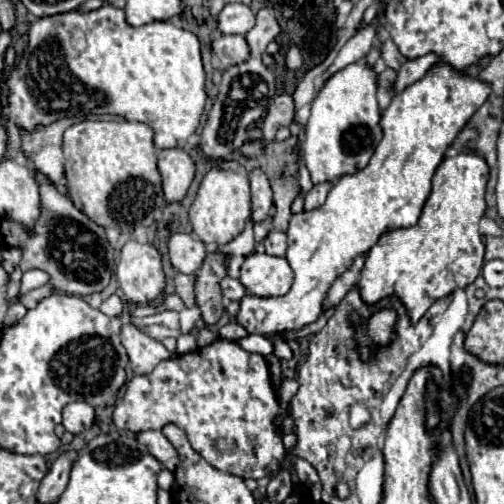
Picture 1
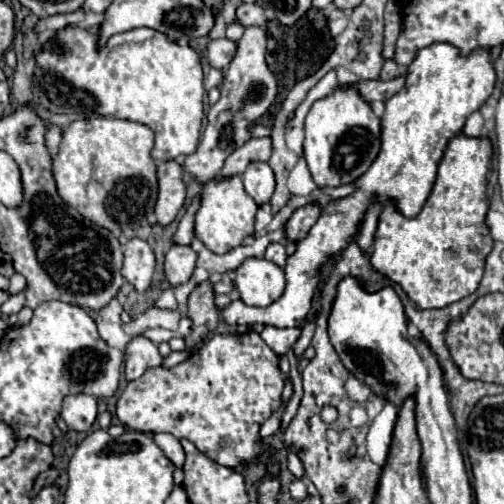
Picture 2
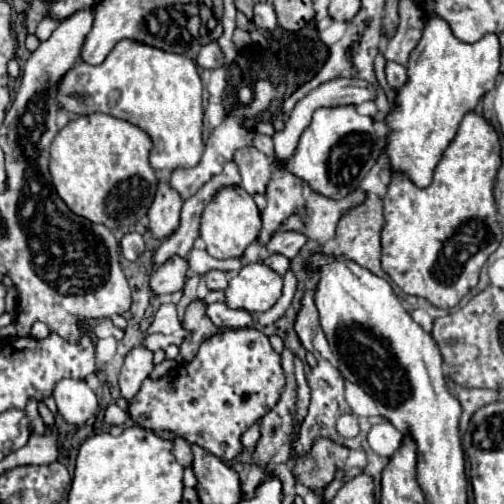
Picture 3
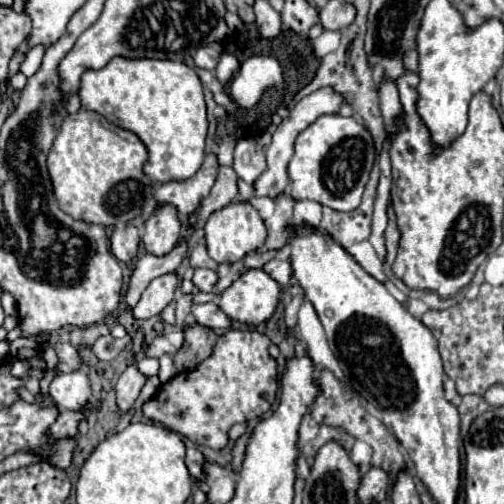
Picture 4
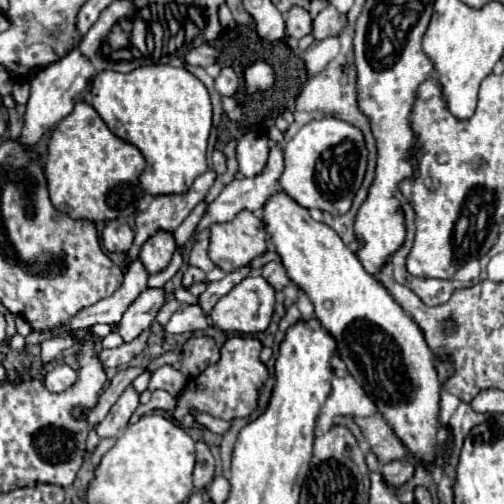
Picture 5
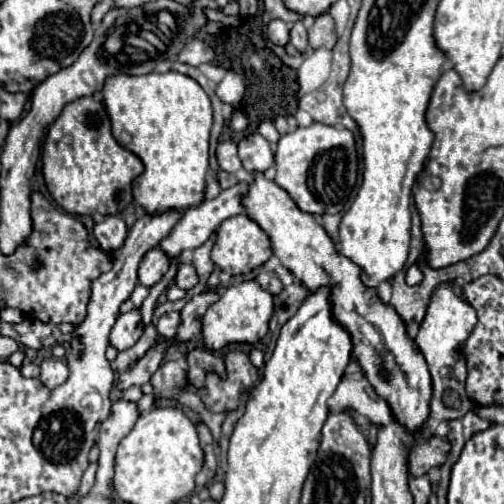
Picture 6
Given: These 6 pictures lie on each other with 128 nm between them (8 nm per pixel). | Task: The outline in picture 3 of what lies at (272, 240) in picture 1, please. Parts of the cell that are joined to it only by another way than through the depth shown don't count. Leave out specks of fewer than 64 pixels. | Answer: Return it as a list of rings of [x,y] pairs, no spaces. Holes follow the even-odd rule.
[[[272,254],[272,256],[268,256],[268,258],[264,260],[264,264],[270,266],[270,268],[272,268],[274,272],[278,272],[280,276],[284,276],[286,270],[290,268],[290,260],[288,260],[286,256],[282,256],[282,254]]]

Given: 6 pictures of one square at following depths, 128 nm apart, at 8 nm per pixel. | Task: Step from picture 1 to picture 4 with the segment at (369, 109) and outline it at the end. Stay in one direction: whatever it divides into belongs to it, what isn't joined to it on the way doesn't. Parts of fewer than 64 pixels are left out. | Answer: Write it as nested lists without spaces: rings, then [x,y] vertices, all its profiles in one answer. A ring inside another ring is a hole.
[[[324,114],[320,116],[314,124],[310,124],[300,136],[296,138],[296,152],[288,164],[288,176],[292,180],[290,184],[290,194],[296,200],[316,200],[328,208],[340,210],[340,212],[350,212],[358,208],[364,186],[368,182],[372,164],[374,164],[374,140],[372,134],[364,124],[360,124],[354,116],[340,116],[340,114]]]

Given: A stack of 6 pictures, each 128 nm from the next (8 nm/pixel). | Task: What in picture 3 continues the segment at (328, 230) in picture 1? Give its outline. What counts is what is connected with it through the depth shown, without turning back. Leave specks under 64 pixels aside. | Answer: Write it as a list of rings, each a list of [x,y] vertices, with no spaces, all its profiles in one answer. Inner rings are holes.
[[[428,18],[424,34],[408,58],[406,84],[396,92],[394,108],[390,108],[384,118],[384,124],[388,126],[384,150],[390,158],[390,172],[404,174],[418,188],[426,188],[432,182],[434,168],[446,146],[456,136],[462,118],[494,88],[500,72],[498,68],[498,36],[488,34],[480,42],[464,44],[452,36],[444,20]],[[210,304],[208,308],[208,316],[210,320],[218,326],[218,328],[246,328],[246,326],[252,326],[254,322],[254,316],[252,312],[244,310],[244,308],[230,308],[228,304]]]

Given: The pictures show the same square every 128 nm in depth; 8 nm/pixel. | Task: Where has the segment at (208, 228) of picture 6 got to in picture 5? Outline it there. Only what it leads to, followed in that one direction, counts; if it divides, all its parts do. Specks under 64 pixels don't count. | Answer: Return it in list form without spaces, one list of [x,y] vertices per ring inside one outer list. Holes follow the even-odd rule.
[[[280,142],[280,144],[276,144],[276,146],[270,148],[268,164],[264,166],[264,170],[262,170],[258,176],[254,176],[254,178],[242,178],[242,180],[232,180],[232,182],[220,192],[220,196],[210,204],[208,212],[202,216],[202,220],[200,220],[200,224],[198,224],[196,230],[202,232],[202,230],[210,228],[214,222],[228,222],[228,220],[232,220],[240,210],[252,210],[252,212],[254,212],[254,210],[262,208],[262,206],[280,190],[278,180],[280,180],[280,174],[282,174],[282,170],[284,170],[282,146],[284,146],[284,142]]]

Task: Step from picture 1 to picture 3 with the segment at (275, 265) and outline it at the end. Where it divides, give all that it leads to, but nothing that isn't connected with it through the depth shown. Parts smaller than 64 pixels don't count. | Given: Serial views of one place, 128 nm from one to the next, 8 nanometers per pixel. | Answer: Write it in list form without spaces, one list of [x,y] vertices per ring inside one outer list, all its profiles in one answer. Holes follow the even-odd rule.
[[[248,264],[228,282],[226,304],[230,308],[248,308],[266,312],[282,296],[282,276],[266,264]]]

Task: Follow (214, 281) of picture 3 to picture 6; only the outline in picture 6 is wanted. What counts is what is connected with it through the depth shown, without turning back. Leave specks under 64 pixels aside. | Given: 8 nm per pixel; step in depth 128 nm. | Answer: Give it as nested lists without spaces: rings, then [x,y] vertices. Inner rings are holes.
[[[180,264],[178,274],[176,274],[176,286],[184,288],[184,290],[190,290],[196,284],[198,284],[198,274],[192,268],[192,264]]]

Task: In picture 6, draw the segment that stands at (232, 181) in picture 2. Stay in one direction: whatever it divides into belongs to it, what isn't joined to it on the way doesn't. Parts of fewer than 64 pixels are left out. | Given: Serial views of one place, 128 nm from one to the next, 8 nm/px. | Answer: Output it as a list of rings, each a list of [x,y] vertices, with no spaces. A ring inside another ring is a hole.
[[[238,214],[238,216],[232,216],[228,220],[224,220],[220,226],[218,226],[218,232],[216,232],[216,242],[214,242],[214,248],[212,248],[212,262],[232,274],[232,276],[238,276],[238,274],[248,274],[250,270],[254,270],[256,266],[262,266],[268,258],[272,256],[272,248],[270,248],[270,238],[266,236],[266,232],[248,216],[248,214]]]

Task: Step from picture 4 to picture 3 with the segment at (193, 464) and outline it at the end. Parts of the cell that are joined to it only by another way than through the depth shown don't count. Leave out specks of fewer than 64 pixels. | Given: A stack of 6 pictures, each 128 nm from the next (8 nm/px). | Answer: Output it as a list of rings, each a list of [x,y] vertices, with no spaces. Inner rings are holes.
[[[174,438],[172,444],[174,444],[174,448],[172,448],[174,458],[176,458],[184,468],[192,466],[192,450],[190,450],[190,444],[188,444],[186,440],[182,440],[182,438]]]

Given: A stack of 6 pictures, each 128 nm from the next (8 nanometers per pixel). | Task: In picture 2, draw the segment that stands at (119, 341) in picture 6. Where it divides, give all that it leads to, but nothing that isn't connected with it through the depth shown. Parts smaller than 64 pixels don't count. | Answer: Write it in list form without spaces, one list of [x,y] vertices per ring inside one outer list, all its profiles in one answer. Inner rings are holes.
[[[174,244],[166,252],[166,262],[164,262],[164,272],[166,272],[168,282],[172,286],[188,282],[190,276],[192,276],[192,272],[194,272],[196,258],[198,258],[198,254],[192,250],[192,246]]]

